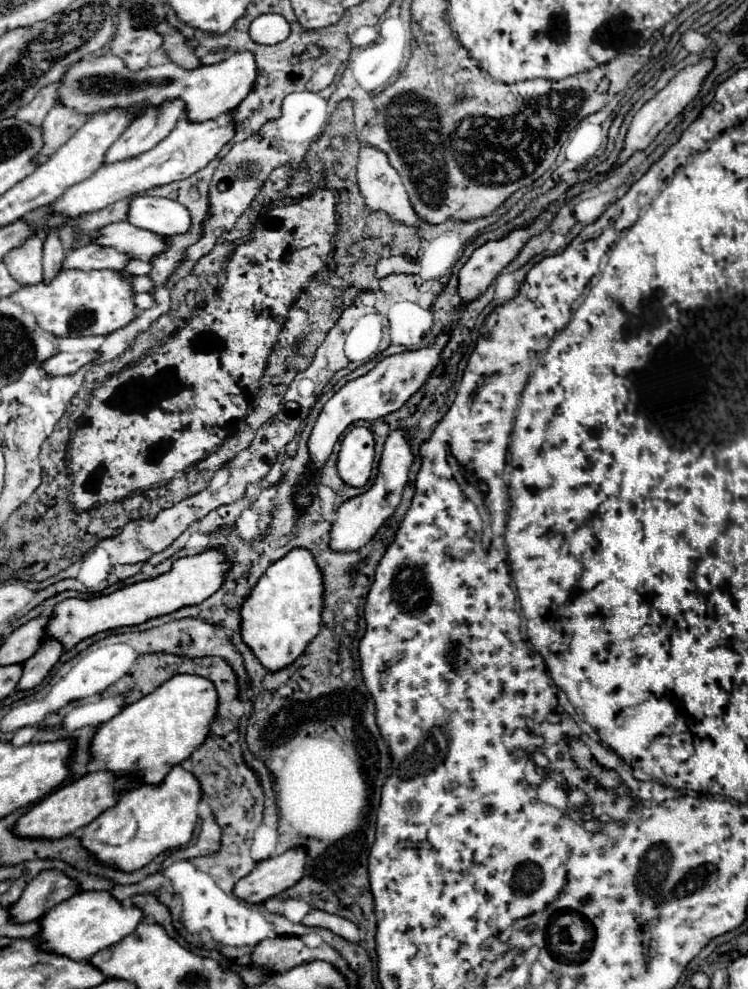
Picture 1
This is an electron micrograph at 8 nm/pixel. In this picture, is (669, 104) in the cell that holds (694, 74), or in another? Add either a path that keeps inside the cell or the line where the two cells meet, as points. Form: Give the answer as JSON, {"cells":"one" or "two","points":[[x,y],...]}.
{"cells":"one","points":[[685,91]]}

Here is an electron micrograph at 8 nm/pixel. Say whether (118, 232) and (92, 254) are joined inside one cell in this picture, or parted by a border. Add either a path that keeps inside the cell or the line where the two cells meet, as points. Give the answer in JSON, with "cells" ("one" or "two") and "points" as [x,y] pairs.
{"cells":"two","points":[[92,242],[96,243],[97,245],[114,247],[115,249],[117,249],[117,251],[128,253],[132,257],[132,259]]}

